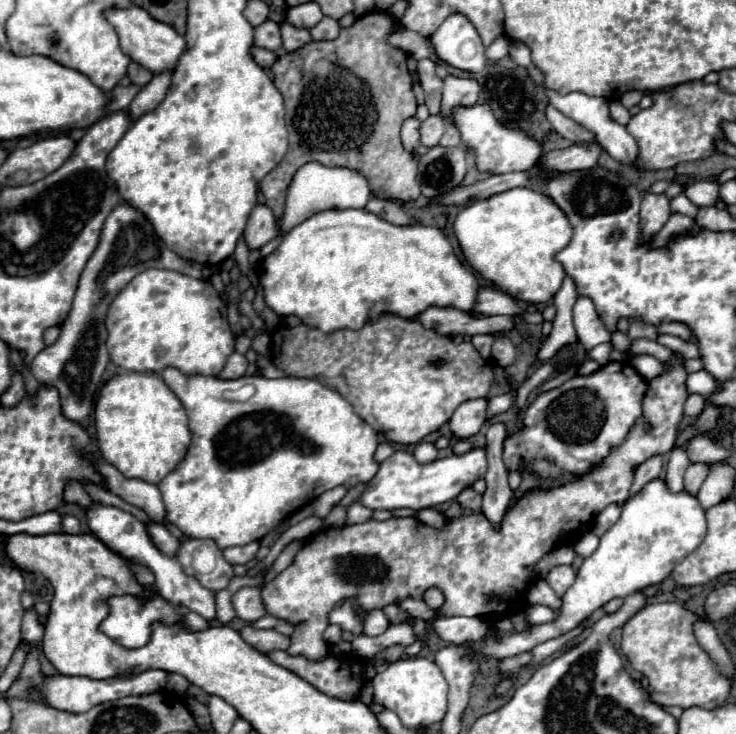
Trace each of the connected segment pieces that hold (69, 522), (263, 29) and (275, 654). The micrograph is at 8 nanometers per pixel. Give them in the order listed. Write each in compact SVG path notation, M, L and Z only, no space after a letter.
M71 514L61 516L61 532L65 534L79 534L81 531L80 521Z
M265 20L261 26L255 28L255 46L281 52L281 32L279 24L273 20Z
M273 650L267 654L267 658L291 672L295 672L297 676L301 676L303 680L307 680L311 686L321 688L323 694L333 696L333 698L341 698L341 700L355 700L361 694L361 688L365 686L367 678L365 678L365 662L351 656L351 654L335 654L329 652L323 660L307 660L305 656L289 656L283 650Z

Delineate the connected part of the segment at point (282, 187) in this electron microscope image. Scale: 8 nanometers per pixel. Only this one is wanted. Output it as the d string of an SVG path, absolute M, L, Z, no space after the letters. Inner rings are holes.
M373 10L367 12L367 16L359 16L351 26L341 28L335 40L309 42L295 52L281 54L271 66L273 82L285 100L285 124L289 132L289 150L285 158L261 180L265 204L275 212L277 220L283 216L291 176L311 160L363 172L371 190L381 198L409 202L421 196L415 180L417 158L413 158L399 140L401 124L415 116L417 110L413 78L407 76L407 84L403 84L403 80L395 76L395 80L387 84L387 76L375 80L371 68L363 68L363 60L359 60L359 52L379 52L379 40L383 40L383 56L399 56L403 50L387 44L387 36L395 32L397 24L399 22L389 12Z

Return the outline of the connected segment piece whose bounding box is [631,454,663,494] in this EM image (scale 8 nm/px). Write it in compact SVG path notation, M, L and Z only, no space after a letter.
M661 454L647 458L647 460L635 470L635 480L633 480L633 486L631 486L631 494L639 492L647 482L655 480L655 478L661 474L661 468L663 468L663 456L661 456Z

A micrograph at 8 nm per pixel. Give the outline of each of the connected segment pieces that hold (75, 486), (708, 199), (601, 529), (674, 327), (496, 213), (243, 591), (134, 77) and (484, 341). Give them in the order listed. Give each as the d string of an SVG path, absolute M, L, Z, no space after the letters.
M69 480L69 482L65 484L65 502L75 502L75 504L87 508L87 506L91 506L93 500L91 500L91 496L85 492L85 488L83 488L83 484L81 484L79 480Z
M695 180L691 186L685 188L685 194L699 208L713 206L715 200L719 198L719 182L715 182L715 180Z
M611 504L607 506L597 518L595 518L595 524L593 524L593 532L597 536L603 536L621 516L621 504Z
M661 322L657 326L657 330L659 330L659 334L673 334L673 336L679 336L683 340L691 340L691 336L693 336L691 328L683 322Z
M513 188L467 204L457 214L455 236L469 264L483 278L495 282L515 300L545 304L557 294L565 278L555 254L569 244L573 228L565 212L547 194L533 188Z
M239 588L233 594L231 604L235 608L235 614L245 622L253 622L253 620L259 620L261 616L265 616L261 588Z
M131 62L131 64L129 64L127 76L131 78L131 82L133 82L133 84L139 84L139 86L145 86L145 84L153 78L153 74L151 74L147 68L139 66L137 62Z
M483 334L483 336L475 336L471 342L473 342L473 346L477 348L477 352L479 352L483 358L489 358L491 346L493 346L493 342L495 342L495 336Z

